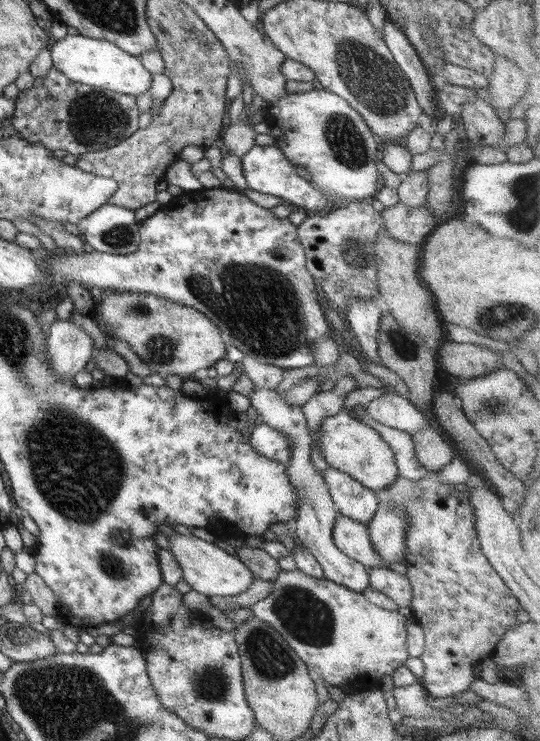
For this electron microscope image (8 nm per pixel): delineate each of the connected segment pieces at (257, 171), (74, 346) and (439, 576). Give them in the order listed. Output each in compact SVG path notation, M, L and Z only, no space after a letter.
M255 145L241 160L248 187L256 192L280 197L309 214L322 214L334 205L333 201L327 199L323 192L301 178L296 172L296 168L285 158L284 151L274 145Z
M70 317L66 320L55 319L50 325L50 334L46 336L46 359L50 369L60 377L60 379L73 380L75 374L84 370L86 364L92 358L92 350L94 350L94 340Z
M429 471L420 480L398 476L388 488L376 490L376 496L382 504L404 505L404 511L408 515L404 565L407 568L405 575L412 587L409 608L425 635L425 650L419 657L424 664L425 674L420 684L427 695L439 703L446 697L454 697L469 690L475 680L475 666L490 658L509 627L518 625L521 621L519 600L482 554L470 494L456 490L455 484L442 484L439 472Z

